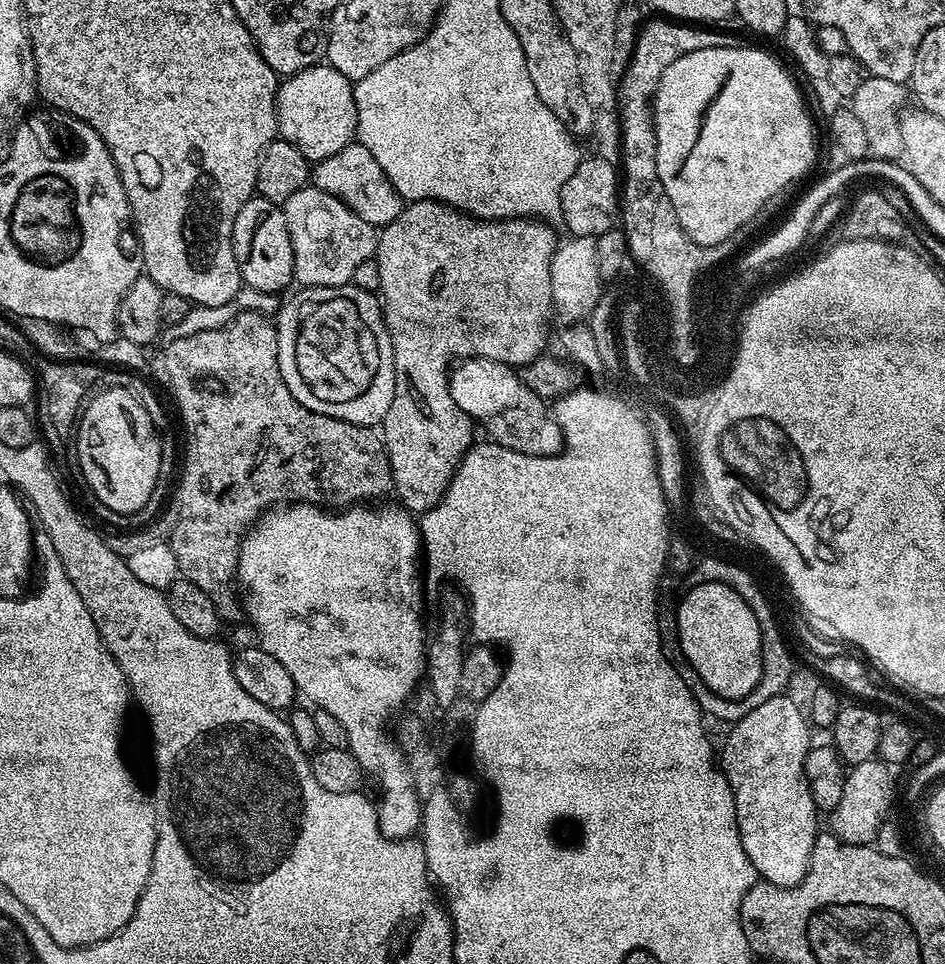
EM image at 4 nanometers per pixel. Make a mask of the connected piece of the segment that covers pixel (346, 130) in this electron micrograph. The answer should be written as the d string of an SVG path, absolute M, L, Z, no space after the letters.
M324 62L281 79L276 90L276 127L279 139L290 142L310 162L337 156L356 140L353 81Z

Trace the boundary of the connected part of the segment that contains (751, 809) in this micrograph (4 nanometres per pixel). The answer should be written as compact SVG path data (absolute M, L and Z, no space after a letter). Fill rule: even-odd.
M783 694L770 698L762 706L751 710L750 714L746 714L740 721L733 723L727 729L728 741L725 742L724 748L722 746L722 771L734 794L734 810L742 838L742 850L746 850L746 858L750 858L757 877L763 883L783 888L792 888L798 882L802 882L802 878L808 872L814 842L818 835L818 809L804 773L810 747L810 721L805 709L801 705L799 708L789 696Z

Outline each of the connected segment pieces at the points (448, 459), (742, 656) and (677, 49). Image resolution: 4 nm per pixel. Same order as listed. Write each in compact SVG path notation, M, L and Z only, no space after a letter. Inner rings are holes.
M394 400L390 410L385 414L382 421L383 428L384 449L392 467L392 486L395 495L400 495L399 503L412 514L429 512L444 496L456 467L460 465L456 461L456 452L448 452L448 444L432 444L432 420L416 420L416 416L400 416L400 400Z
M718 581L696 584L679 598L674 631L679 636L679 647L687 650L690 666L697 671L698 678L702 678L702 682L722 698L738 700L750 694L760 683L760 672L763 670L757 609L747 605L730 586Z
M656 18L644 29L636 32L636 43L632 46L632 56L628 59L628 68L620 80L618 89L618 115L628 124L620 124L620 132L628 132L628 152L656 152L656 127L652 121L652 97L656 87L666 74L666 66L682 54L707 48L735 48L735 40L728 30L709 30L704 26L693 26L688 22L673 22L668 18Z

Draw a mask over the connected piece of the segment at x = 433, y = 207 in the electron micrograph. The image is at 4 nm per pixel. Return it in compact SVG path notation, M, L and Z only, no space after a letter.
M413 200L401 207L394 222L385 224L379 229L374 259L381 274L381 286L378 292L382 297L384 325L388 328L394 350L394 366L400 364L400 368L404 368L404 372L412 376L412 384L416 384L416 388L432 388L432 380L440 380L440 376L449 376L448 356L444 356L444 352L469 352L472 357L476 357L479 352L490 354L490 350L514 350L514 366L529 364L542 355L545 351L544 343L548 340L548 315L553 315L554 312L550 290L550 262L558 247L558 239L556 240L555 234L548 228L551 227L547 223L537 222L532 218L477 220L475 216L459 212L457 208L437 200Z

